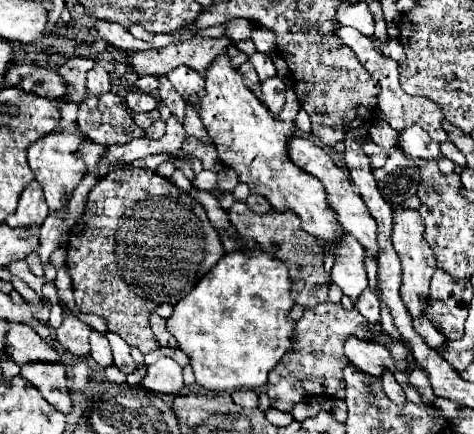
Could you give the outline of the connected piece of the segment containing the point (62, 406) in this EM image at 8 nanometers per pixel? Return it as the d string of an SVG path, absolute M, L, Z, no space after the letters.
M30 363L20 367L20 375L30 381L42 397L60 409L64 415L72 411L72 393L68 389L68 375L62 363Z

